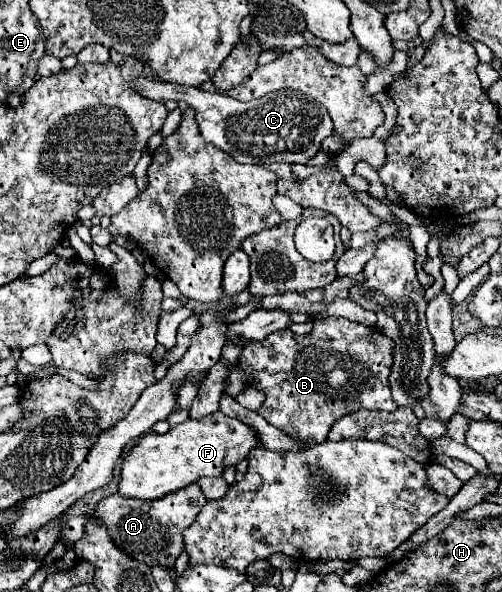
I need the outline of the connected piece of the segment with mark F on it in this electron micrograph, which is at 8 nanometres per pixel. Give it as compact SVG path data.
M220 411L206 415L200 421L188 419L186 423L172 427L166 435L150 431L142 435L124 457L120 467L118 493L144 501L162 499L164 495L184 489L202 477L222 475L226 465L236 465L254 447L258 447L256 433L248 425L240 423L238 419L230 419Z

